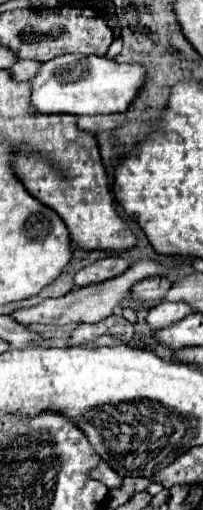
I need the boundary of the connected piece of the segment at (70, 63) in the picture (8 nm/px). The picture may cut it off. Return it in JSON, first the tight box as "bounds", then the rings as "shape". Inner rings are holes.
{"bounds":[31,54,147,114],"shape":[[[65,54],[41,66],[41,72],[31,80],[31,104],[43,114],[117,114],[129,110],[139,90],[147,80],[147,70],[141,64],[117,64],[115,60],[93,54]]]}

